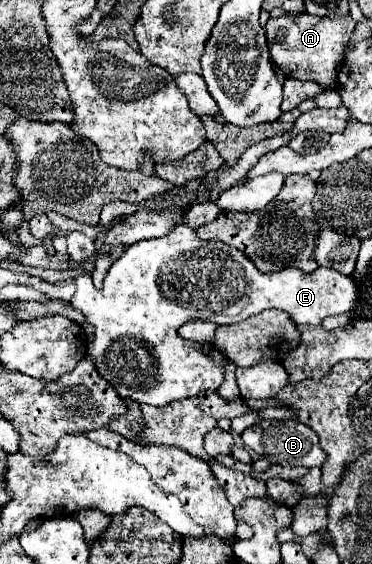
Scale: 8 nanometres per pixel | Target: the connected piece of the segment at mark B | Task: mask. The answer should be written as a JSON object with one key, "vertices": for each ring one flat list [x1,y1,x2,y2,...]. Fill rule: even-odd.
{"vertices":[[261,420,253,424,251,428,247,428,241,434,241,440,247,448,255,450,263,458,267,458,271,464,279,464,279,466,313,468,313,466,323,466,323,462,327,460,327,454,323,452,317,434,307,424,301,424,297,420]]}

